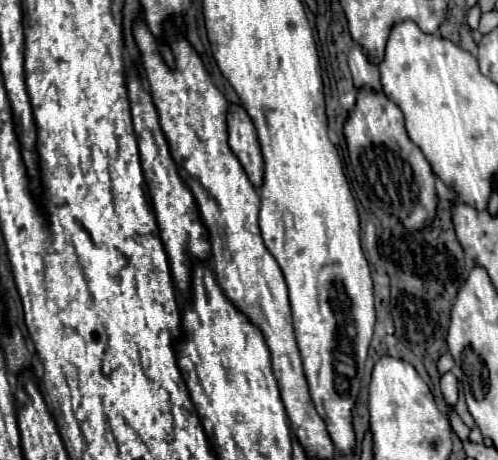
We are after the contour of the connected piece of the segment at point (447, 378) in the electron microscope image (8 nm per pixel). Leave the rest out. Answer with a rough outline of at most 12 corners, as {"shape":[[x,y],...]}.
{"shape":[[449,371],[441,377],[441,391],[449,405],[457,403],[459,381]]}

